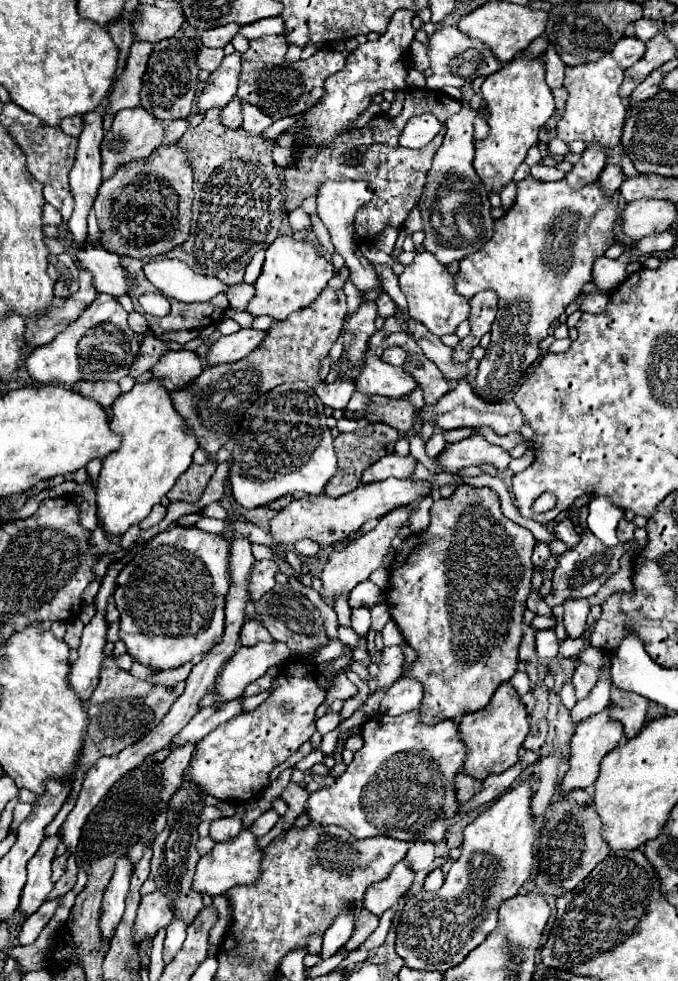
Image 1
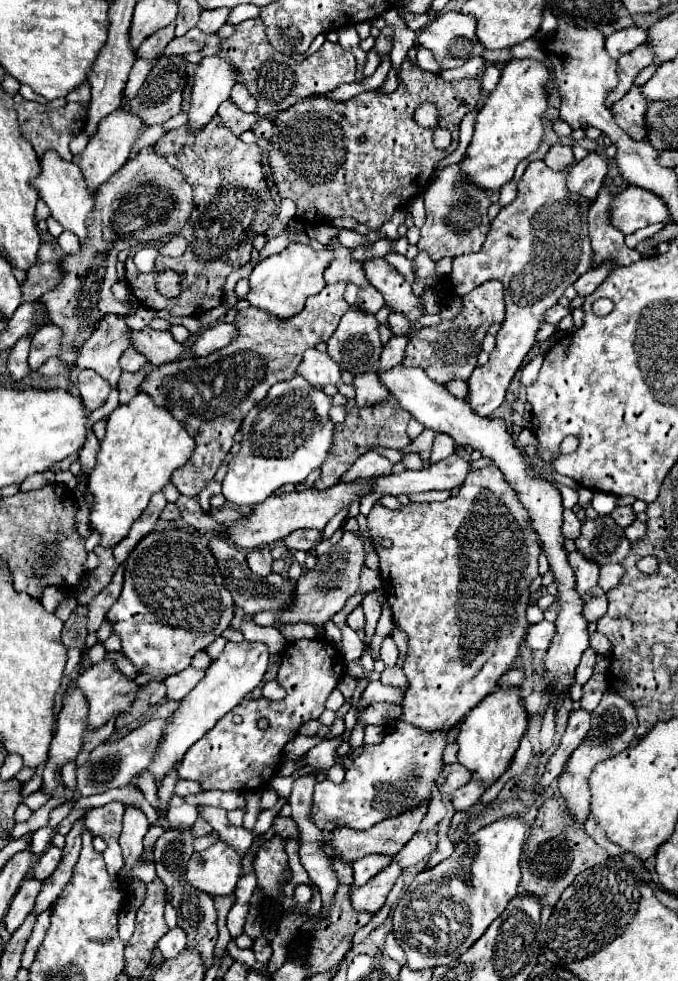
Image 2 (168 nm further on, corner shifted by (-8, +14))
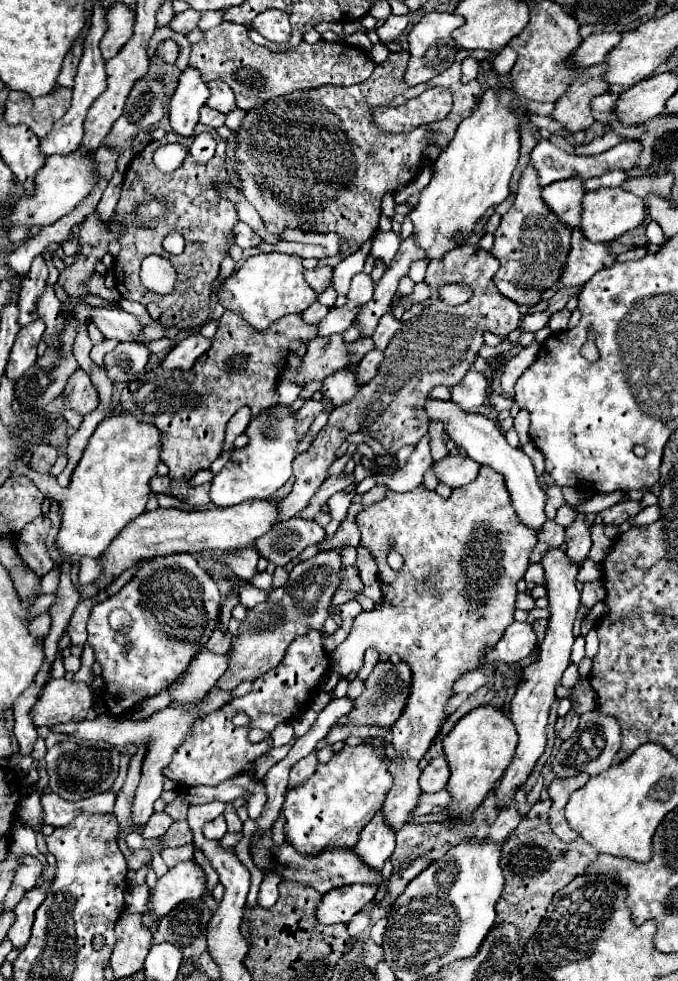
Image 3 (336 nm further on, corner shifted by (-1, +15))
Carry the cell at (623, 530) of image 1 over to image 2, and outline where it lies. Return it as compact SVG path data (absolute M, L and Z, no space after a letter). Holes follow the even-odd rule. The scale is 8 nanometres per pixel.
M617 506L615 514L611 514L611 518L613 518L619 526L627 528L629 524L633 524L633 522L635 522L635 512L633 512L633 508L631 508L631 506Z

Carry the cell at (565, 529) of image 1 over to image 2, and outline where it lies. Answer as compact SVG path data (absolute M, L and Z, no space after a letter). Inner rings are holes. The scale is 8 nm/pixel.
M565 510L563 512L563 536L575 540L581 532L581 522L577 518L577 514L573 510Z

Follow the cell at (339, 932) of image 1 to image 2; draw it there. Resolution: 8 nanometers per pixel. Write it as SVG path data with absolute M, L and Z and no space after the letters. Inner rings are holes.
M361 858L353 866L353 888L365 886L379 870L383 870L391 860L389 858Z

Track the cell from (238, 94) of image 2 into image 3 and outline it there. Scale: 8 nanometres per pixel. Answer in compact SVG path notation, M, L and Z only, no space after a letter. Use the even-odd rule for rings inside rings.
M208 81L208 89L210 89L210 97L208 97L206 105L210 109L216 109L220 113L228 113L230 109L236 107L236 97L224 81Z

